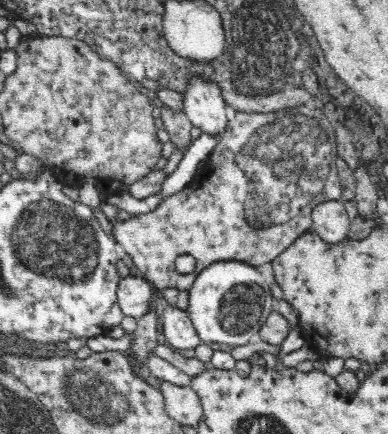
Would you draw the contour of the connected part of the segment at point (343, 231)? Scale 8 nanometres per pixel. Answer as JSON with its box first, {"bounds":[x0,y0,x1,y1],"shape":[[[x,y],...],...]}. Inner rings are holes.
{"bounds":[311,201,353,244],"shape":[[[342,201],[319,204],[311,212],[311,219],[313,222],[311,231],[325,243],[338,244],[348,239],[353,220],[348,216]]]}

